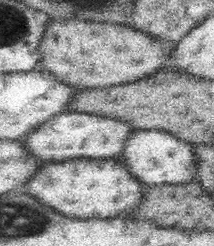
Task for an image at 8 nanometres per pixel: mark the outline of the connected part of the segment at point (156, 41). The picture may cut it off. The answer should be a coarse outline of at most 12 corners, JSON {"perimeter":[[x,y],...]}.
{"perimeter":[[54,20],[42,69],[73,87],[168,68],[175,42],[119,24]]}

